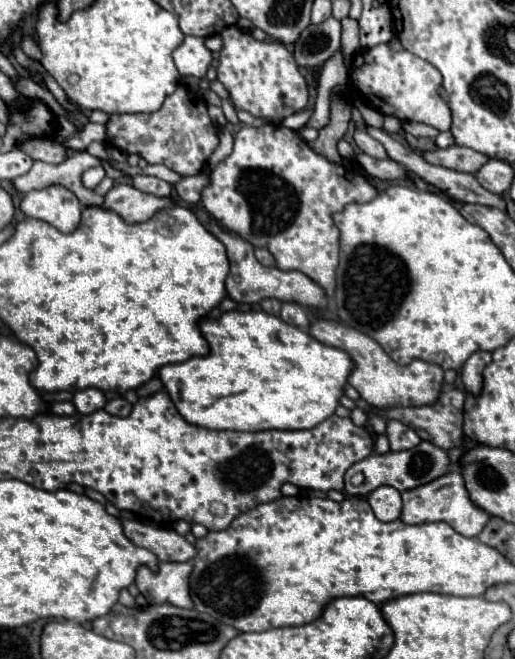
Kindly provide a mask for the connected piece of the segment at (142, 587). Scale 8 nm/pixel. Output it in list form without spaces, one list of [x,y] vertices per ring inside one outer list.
[[[159,563],[159,571],[151,571],[147,565],[137,569],[135,585],[145,595],[147,603],[171,603],[177,607],[191,609],[189,599],[189,573],[193,563]]]

